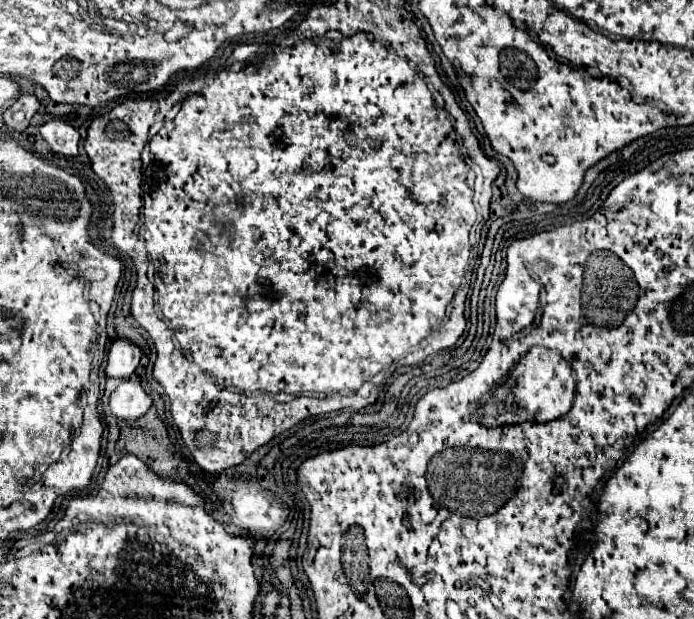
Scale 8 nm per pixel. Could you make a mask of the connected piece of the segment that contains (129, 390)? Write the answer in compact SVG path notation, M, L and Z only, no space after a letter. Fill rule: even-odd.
M132 380L122 382L110 396L110 412L120 420L134 420L146 414L152 406L152 398L144 388Z

